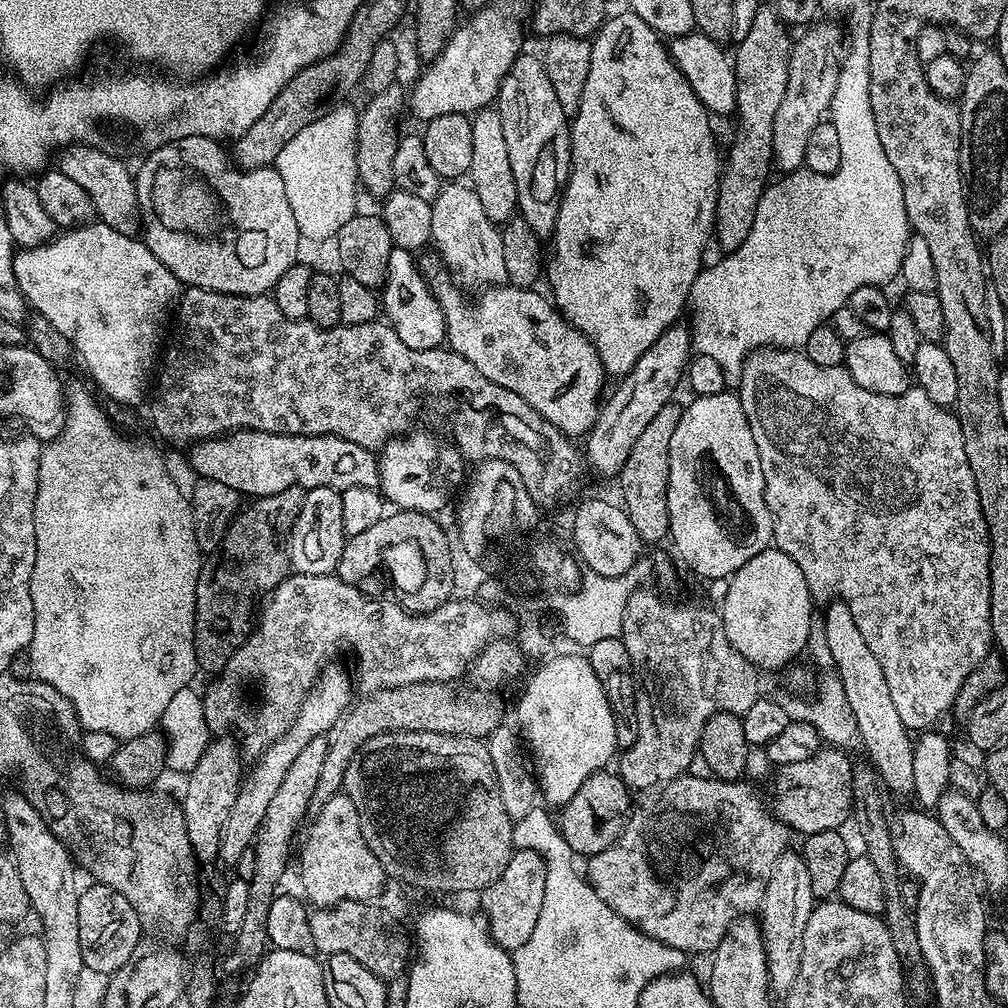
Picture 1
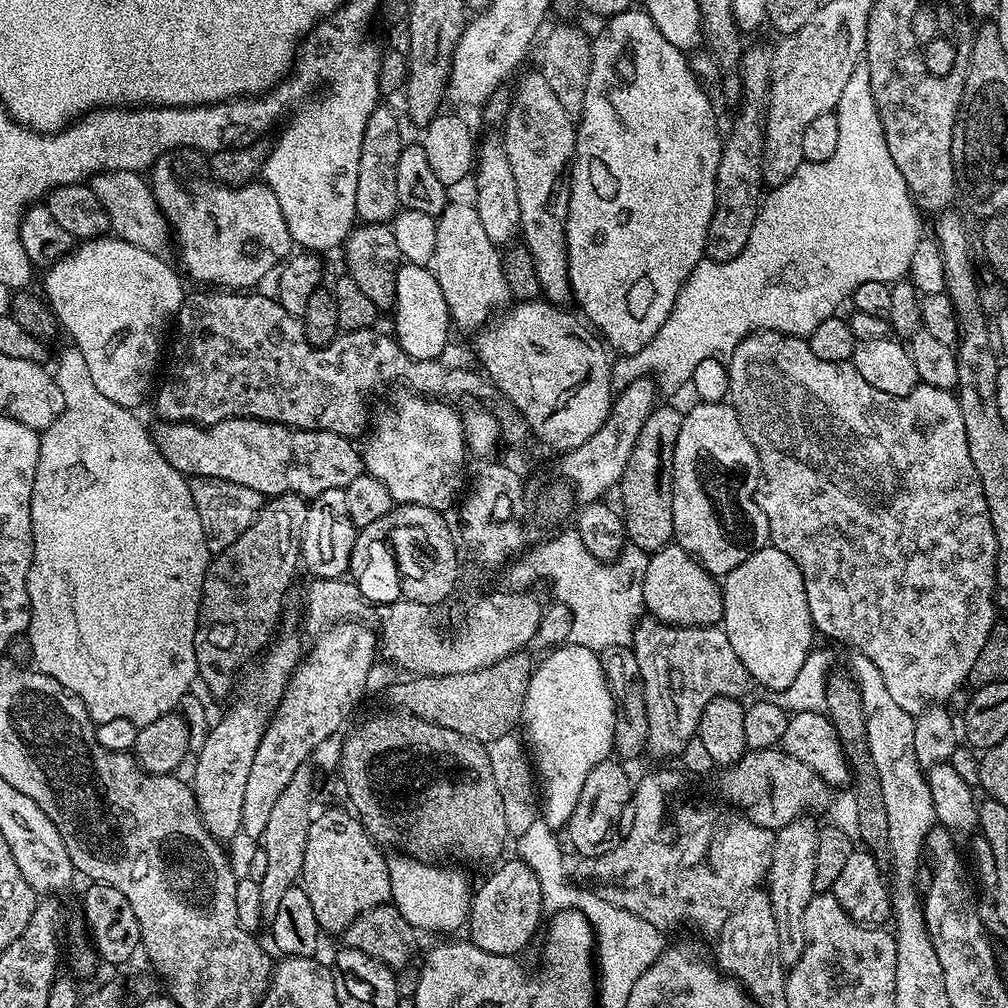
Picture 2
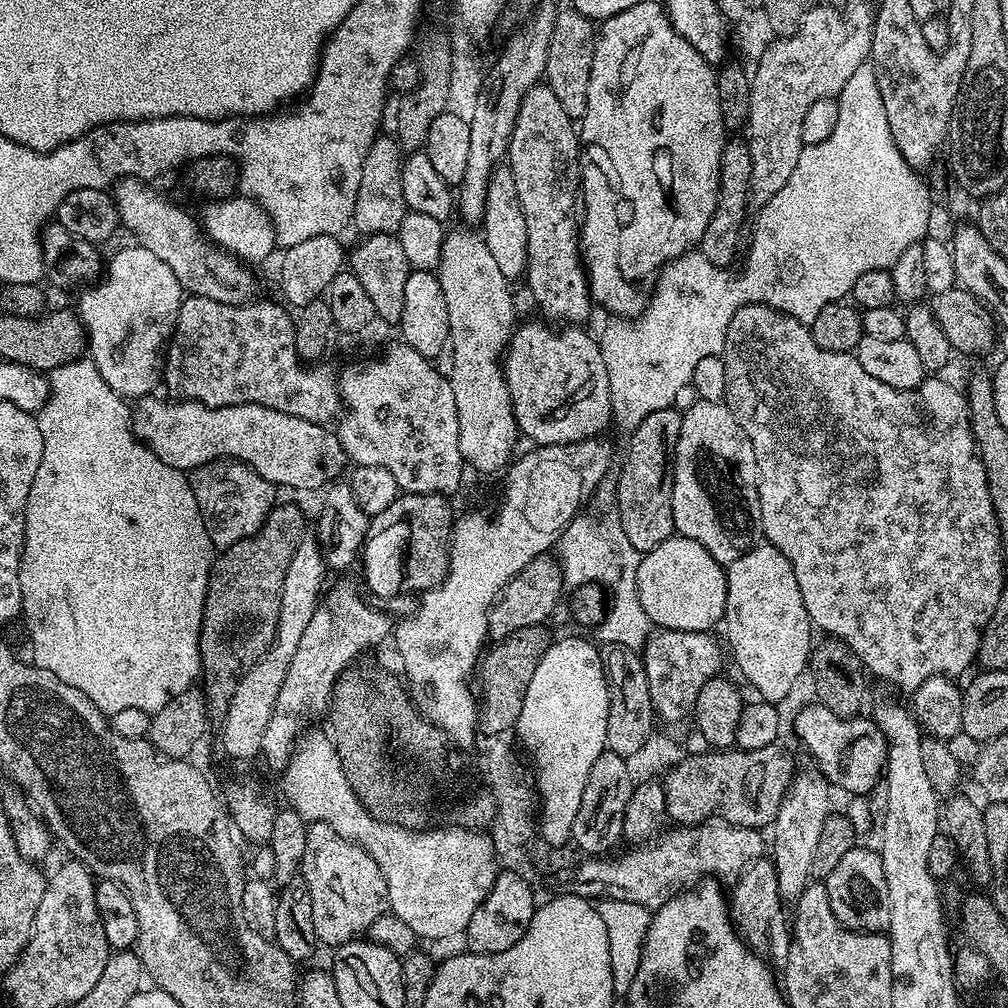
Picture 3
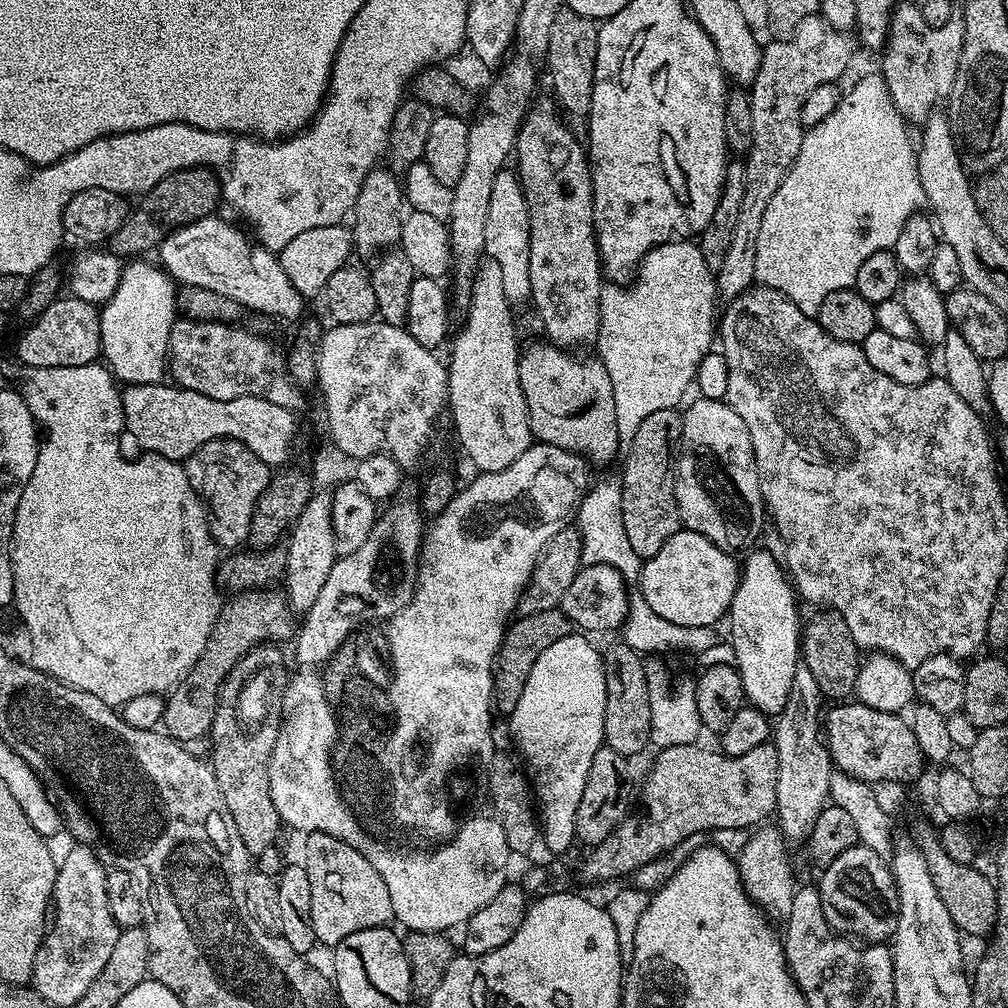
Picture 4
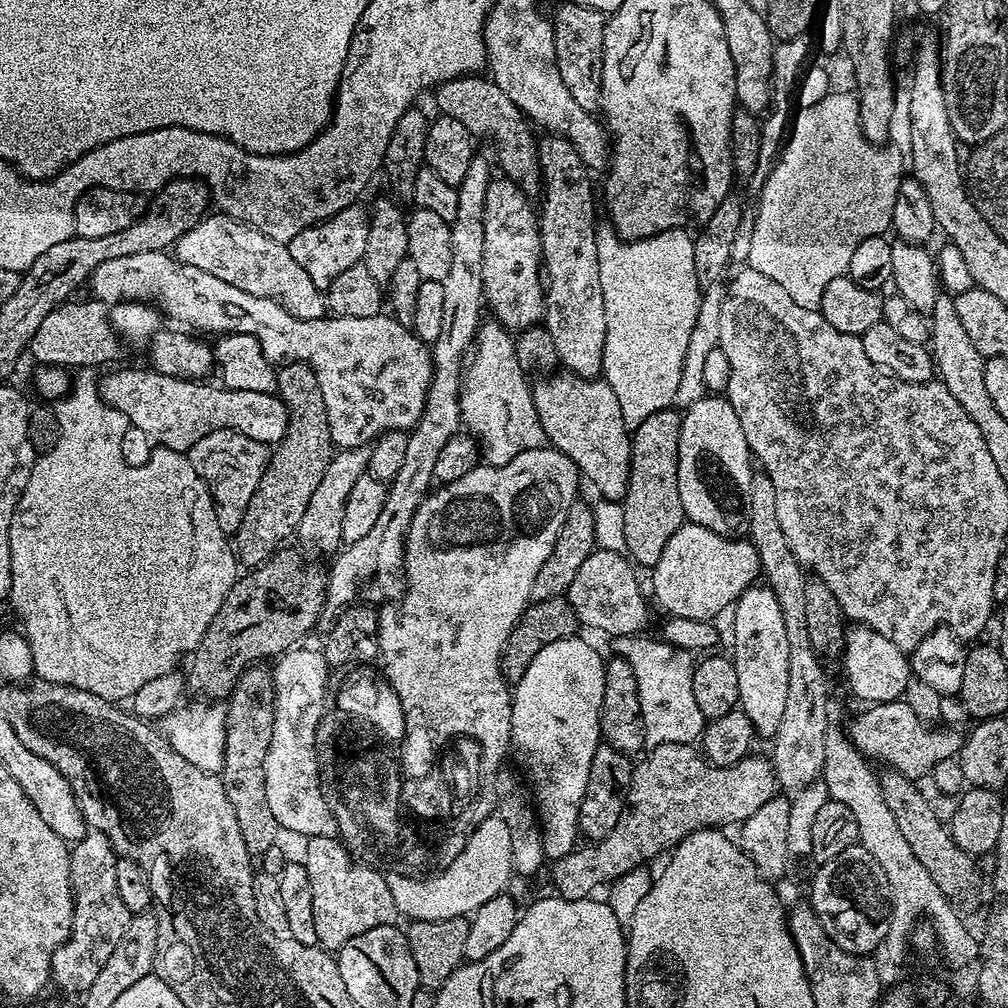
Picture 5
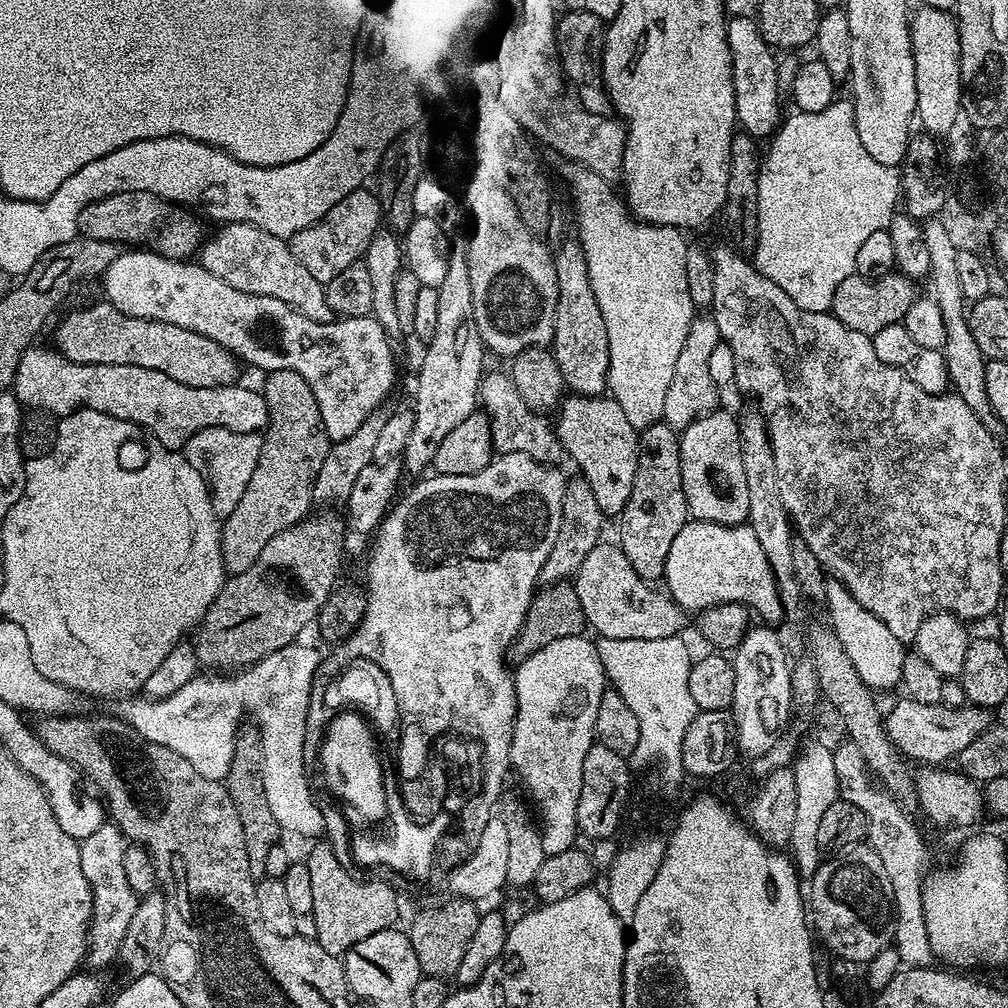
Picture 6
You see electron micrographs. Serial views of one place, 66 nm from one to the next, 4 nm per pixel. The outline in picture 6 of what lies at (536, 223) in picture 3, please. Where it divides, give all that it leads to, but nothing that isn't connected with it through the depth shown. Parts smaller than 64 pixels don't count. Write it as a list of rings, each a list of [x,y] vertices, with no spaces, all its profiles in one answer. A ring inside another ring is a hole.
[[[579,239],[568,240],[560,249],[555,249],[556,281],[558,282],[558,310],[556,325],[550,351],[556,357],[558,368],[562,372],[564,387],[569,393],[578,396],[602,396],[608,387],[608,371],[610,370],[610,346],[606,338],[606,322],[602,322],[602,310],[598,310],[596,289],[590,282],[587,260]]]

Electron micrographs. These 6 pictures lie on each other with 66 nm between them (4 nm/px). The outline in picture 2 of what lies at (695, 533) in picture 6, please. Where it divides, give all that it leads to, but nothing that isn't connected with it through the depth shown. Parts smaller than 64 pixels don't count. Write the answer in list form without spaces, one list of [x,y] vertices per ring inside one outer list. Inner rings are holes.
[[[675,542],[649,555],[642,594],[645,609],[662,624],[677,624],[683,628],[716,626],[724,618],[724,593],[717,577],[711,576]]]

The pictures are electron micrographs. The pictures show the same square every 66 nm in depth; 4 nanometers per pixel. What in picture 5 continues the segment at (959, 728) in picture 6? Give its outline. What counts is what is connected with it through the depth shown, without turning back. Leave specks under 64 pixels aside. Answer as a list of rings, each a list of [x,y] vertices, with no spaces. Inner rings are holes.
[[[902,698],[890,703],[875,704],[866,708],[848,724],[848,735],[853,745],[864,757],[876,762],[886,762],[893,771],[915,780],[927,777],[942,760],[957,757],[963,744],[963,733],[948,726],[940,730],[926,730],[921,721]]]

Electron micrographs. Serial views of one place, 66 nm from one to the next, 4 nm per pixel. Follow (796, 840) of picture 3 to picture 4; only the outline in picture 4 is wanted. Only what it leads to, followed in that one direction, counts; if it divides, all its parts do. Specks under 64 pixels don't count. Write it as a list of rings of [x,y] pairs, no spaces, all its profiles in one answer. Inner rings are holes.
[[[805,666],[797,667],[784,711],[774,724],[774,743],[778,754],[778,790],[775,819],[784,839],[807,841],[818,814],[829,803],[832,756],[822,735],[822,695],[818,682]]]

